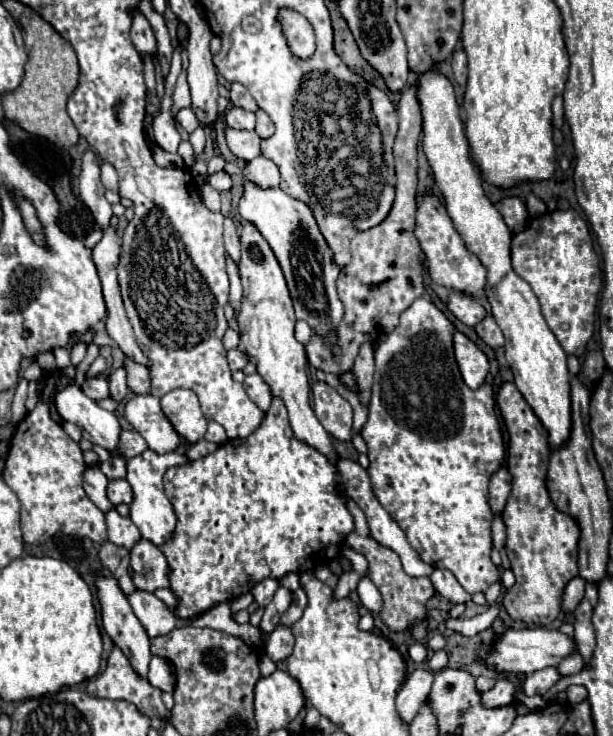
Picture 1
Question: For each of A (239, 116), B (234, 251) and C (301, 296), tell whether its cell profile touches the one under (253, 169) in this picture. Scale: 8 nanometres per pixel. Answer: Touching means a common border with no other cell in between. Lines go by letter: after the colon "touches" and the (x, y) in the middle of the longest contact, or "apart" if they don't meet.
A: apart
B: apart
C: touches (260, 186)

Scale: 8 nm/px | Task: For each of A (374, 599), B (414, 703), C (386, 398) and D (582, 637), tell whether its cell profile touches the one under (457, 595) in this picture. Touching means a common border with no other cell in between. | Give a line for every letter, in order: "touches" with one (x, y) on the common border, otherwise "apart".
A: apart
B: apart
C: touches (456, 578)
D: apart

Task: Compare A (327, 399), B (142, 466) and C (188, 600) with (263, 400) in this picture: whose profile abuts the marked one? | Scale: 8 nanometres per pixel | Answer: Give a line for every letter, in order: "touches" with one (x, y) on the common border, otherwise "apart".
A: apart
B: apart
C: touches (270, 405)

